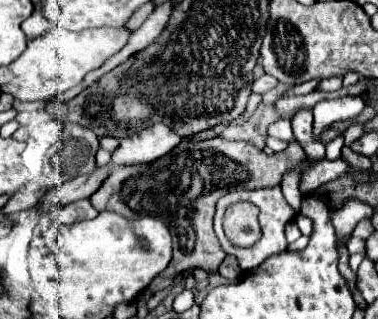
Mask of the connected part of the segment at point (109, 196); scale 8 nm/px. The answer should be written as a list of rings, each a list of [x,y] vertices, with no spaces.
[[[183,138],[183,142],[167,156],[145,166],[109,166],[109,178],[89,198],[91,204],[101,210],[117,212],[129,220],[143,216],[159,218],[169,226],[173,236],[173,262],[149,284],[151,292],[163,290],[173,284],[173,278],[187,268],[203,268],[217,272],[225,258],[221,244],[213,232],[215,206],[229,190],[239,188],[269,188],[281,182],[283,172],[305,160],[305,152],[297,142],[273,156],[265,156],[263,150],[249,142],[233,142],[225,138],[211,138],[195,142]]]

